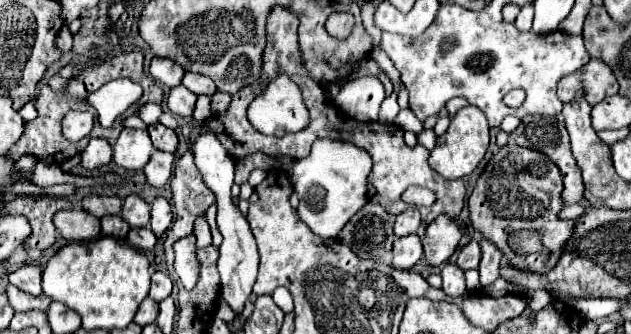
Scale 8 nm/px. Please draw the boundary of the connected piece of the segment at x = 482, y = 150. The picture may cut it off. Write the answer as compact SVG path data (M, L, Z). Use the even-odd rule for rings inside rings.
M466 106L456 112L448 130L442 136L438 136L428 162L446 180L458 180L468 176L480 164L480 160L488 150L488 142L490 142L490 132L488 132L488 120L484 112L476 106Z

